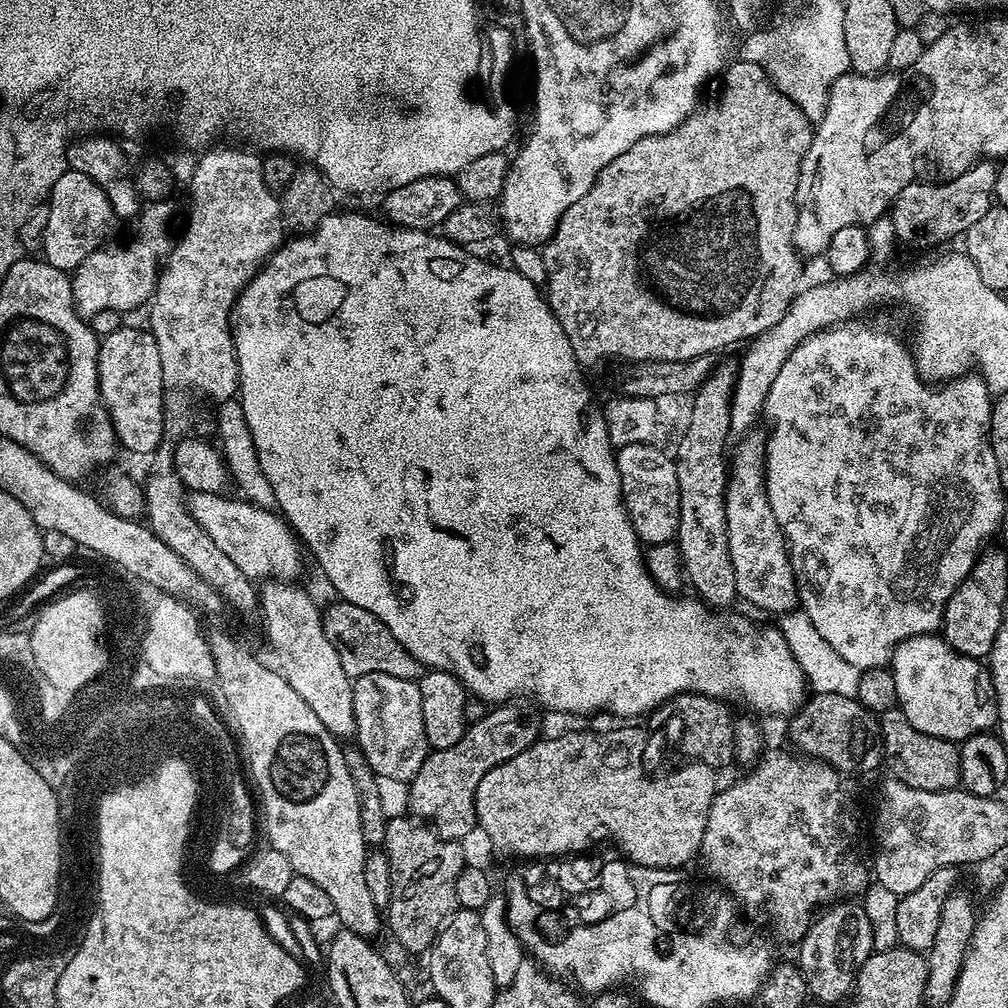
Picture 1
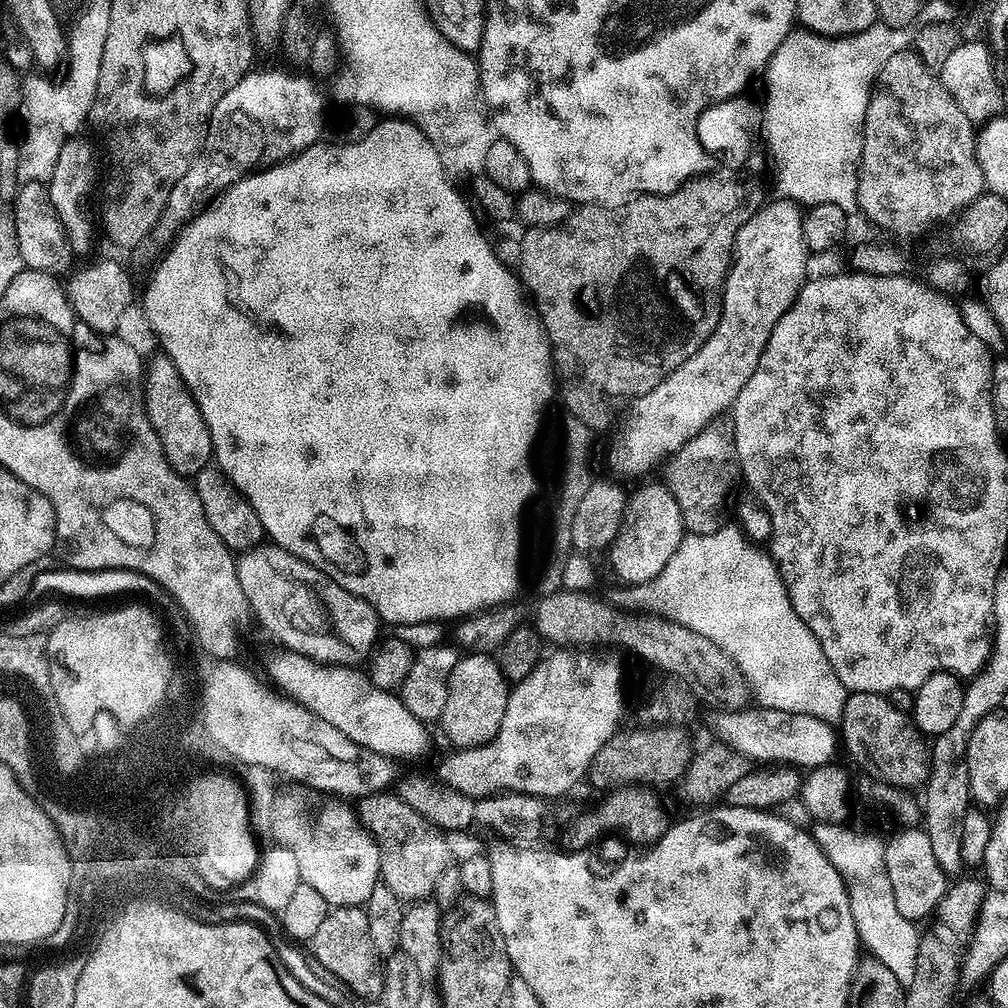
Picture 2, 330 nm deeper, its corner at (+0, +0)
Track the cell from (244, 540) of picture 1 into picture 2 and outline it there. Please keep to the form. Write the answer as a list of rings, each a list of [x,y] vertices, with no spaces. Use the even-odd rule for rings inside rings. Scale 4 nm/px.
[[[261,546],[256,549],[249,549],[246,552],[239,553],[236,561],[236,569],[238,570],[238,582],[242,582],[242,594],[246,594],[248,599],[248,607],[253,617],[260,619],[260,624],[289,652],[297,652],[300,656],[305,656],[311,660],[316,660],[319,664],[328,664],[331,666],[360,666],[369,659],[372,651],[376,648],[378,637],[381,635],[382,621],[376,614],[376,610],[369,606],[362,598],[358,598],[354,594],[350,594],[350,590],[346,590],[342,586],[338,586],[338,582],[334,582],[334,578],[330,578],[321,570],[314,567],[313,564],[307,564],[305,560],[299,560],[294,554],[290,554],[286,550],[275,546]]]

